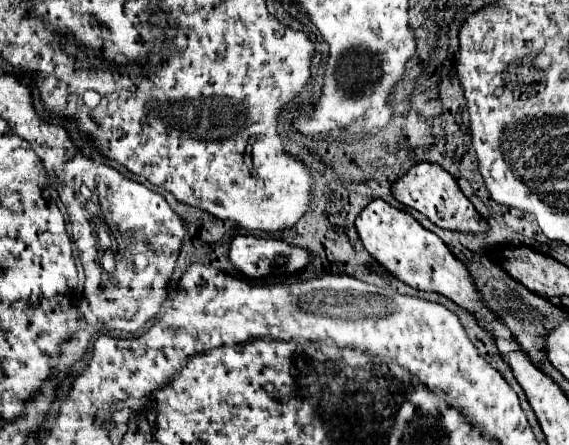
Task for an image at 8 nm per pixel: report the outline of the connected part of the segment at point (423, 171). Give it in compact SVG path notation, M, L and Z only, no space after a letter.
M435 163L413 165L399 181L395 181L393 195L399 203L403 203L405 207L417 209L441 229L451 229L459 233L487 233L489 231L489 223L475 211L471 201L461 193L457 181L443 167Z

